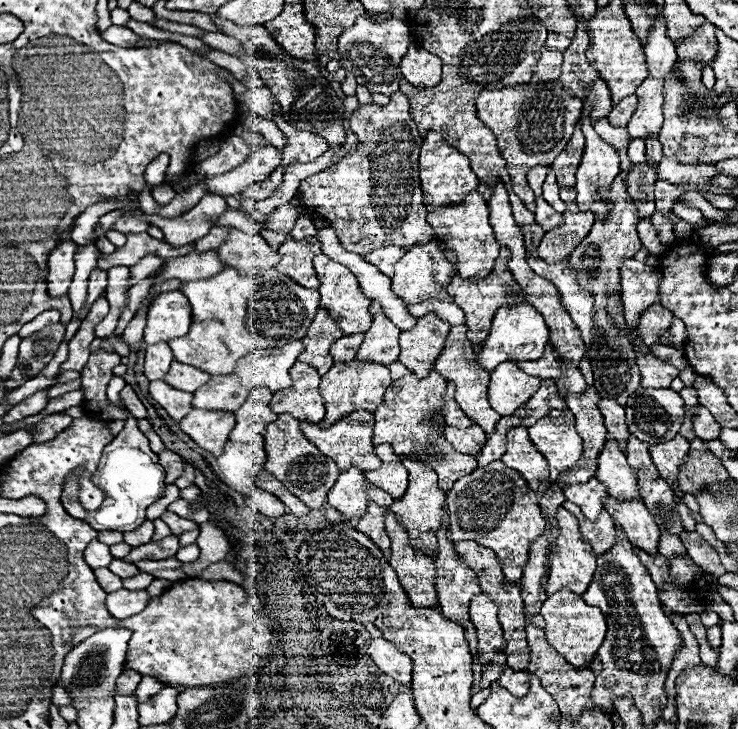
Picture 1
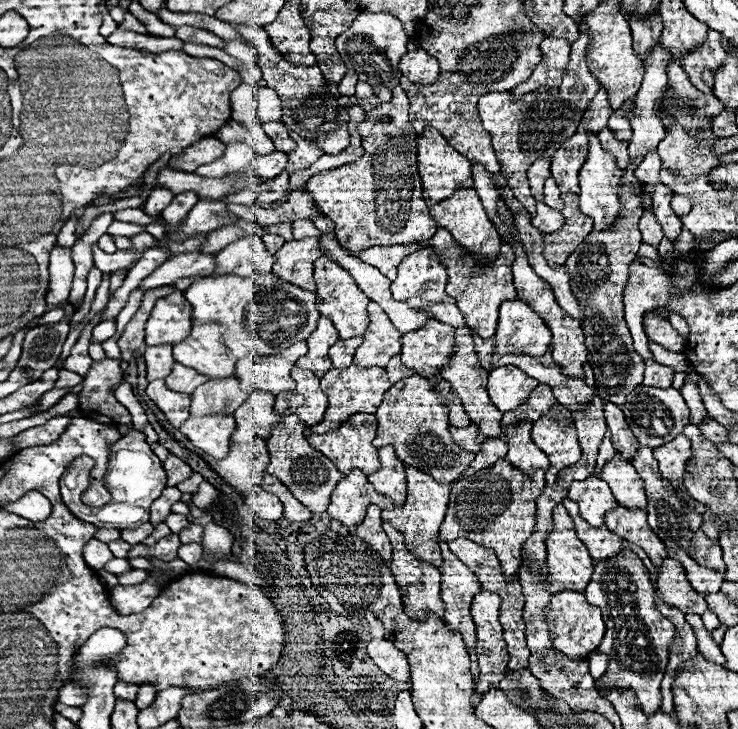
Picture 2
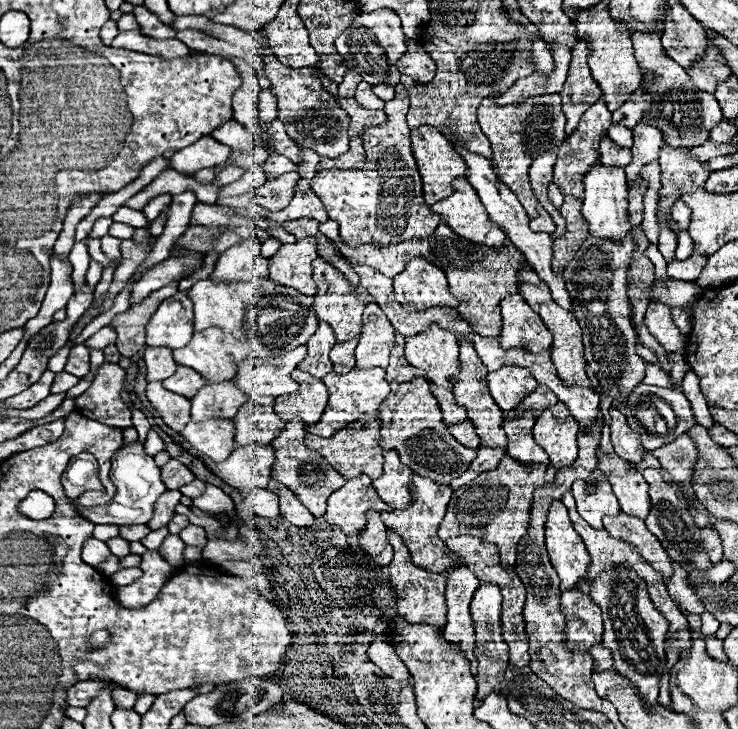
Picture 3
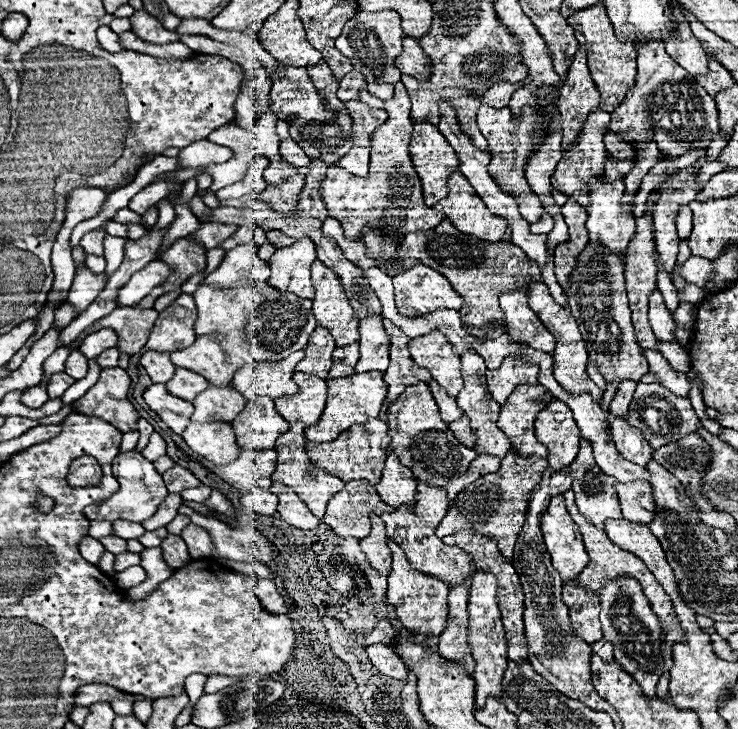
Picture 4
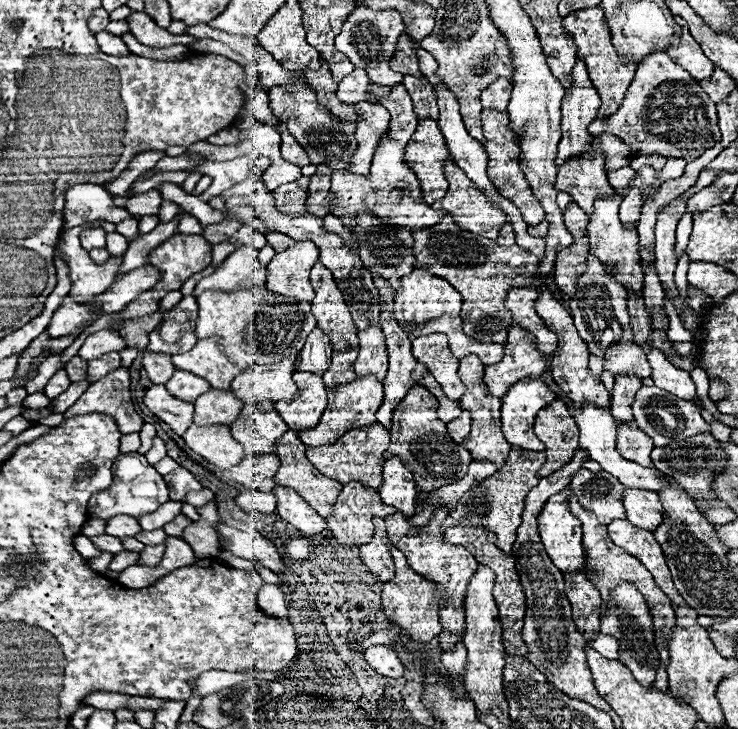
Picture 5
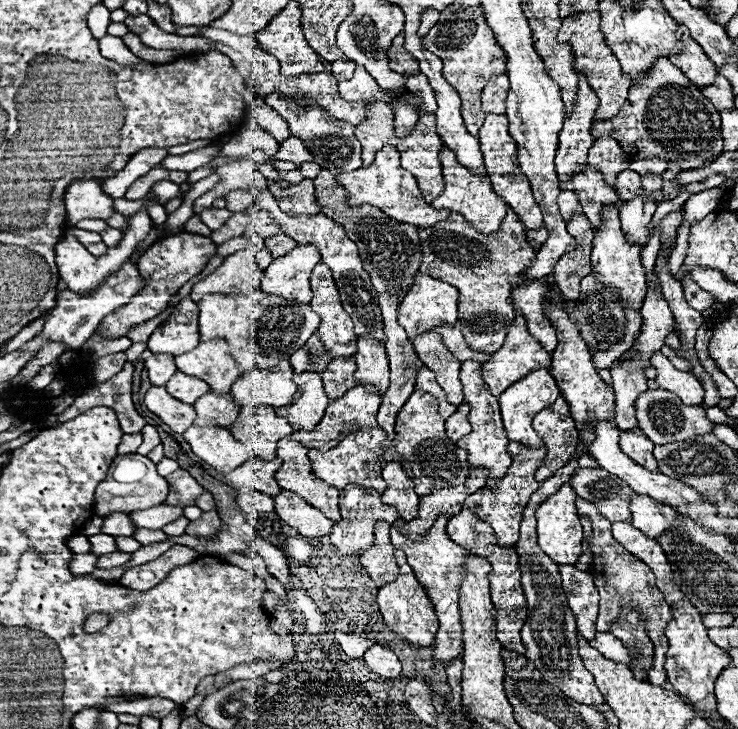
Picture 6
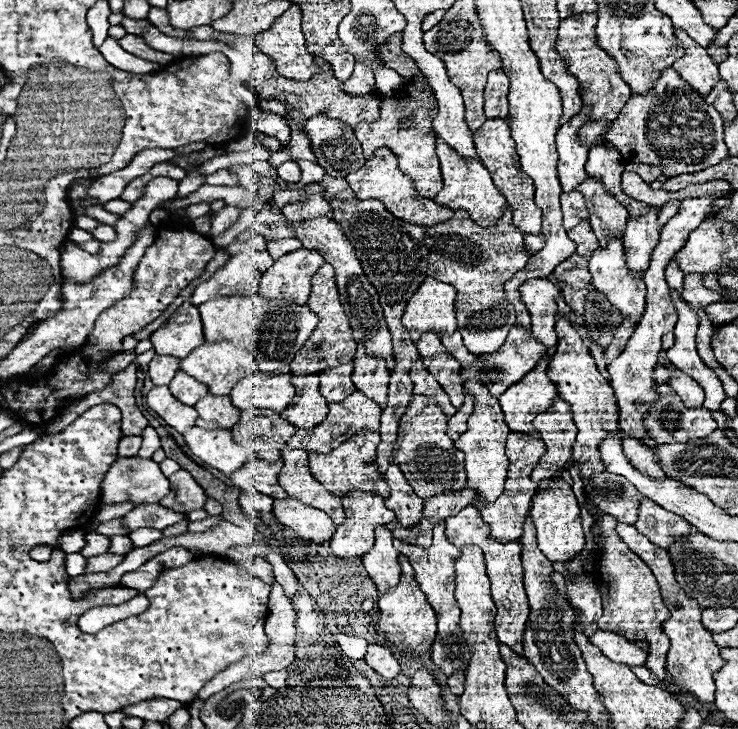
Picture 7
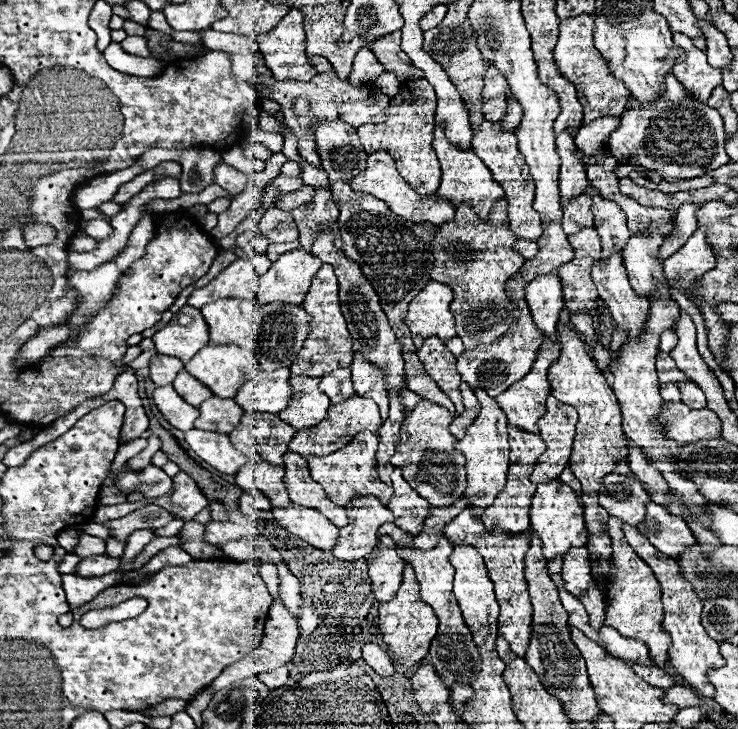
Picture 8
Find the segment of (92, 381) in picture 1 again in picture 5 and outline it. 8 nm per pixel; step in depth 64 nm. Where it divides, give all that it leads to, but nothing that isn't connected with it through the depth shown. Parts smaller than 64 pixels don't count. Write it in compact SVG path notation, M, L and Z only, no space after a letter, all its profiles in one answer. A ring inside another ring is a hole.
M118 368L104 376L102 380L90 384L90 388L64 412L64 418L74 418L78 414L104 412L116 418L122 434L140 432L144 420L134 410L130 396L130 368Z

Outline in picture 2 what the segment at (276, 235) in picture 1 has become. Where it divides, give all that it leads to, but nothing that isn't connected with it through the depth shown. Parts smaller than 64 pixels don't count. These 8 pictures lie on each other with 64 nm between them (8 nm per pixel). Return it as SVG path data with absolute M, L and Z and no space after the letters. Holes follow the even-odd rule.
M264 234L262 240L264 240L264 246L266 246L266 250L270 254L276 254L280 250L280 246L284 244L284 238L282 236L274 236L274 234Z

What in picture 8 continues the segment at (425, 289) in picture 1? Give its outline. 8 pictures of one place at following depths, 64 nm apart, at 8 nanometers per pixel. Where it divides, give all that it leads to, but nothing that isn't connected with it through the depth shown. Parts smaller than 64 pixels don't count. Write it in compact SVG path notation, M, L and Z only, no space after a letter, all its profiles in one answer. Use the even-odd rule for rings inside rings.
M432 280L410 302L404 322L412 332L412 340L416 348L420 348L422 340L430 336L440 338L442 342L448 342L450 338L456 336L454 316L448 310L452 296L454 294L450 292L450 286Z

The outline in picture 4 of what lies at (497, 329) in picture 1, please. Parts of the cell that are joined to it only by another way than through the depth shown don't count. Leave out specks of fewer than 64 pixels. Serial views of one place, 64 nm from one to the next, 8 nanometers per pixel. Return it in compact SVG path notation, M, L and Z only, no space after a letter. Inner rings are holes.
M512 290L500 296L500 308L504 310L508 322L508 336L512 342L528 344L540 352L554 352L556 340L540 322L538 314L528 306L528 292L526 290Z

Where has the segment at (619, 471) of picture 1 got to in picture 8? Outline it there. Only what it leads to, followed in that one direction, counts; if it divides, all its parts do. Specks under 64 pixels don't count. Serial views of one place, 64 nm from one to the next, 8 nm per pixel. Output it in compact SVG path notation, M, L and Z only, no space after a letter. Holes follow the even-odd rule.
M648 502L648 512L644 522L638 526L638 532L644 534L662 554L670 558L680 558L688 546L696 544L696 538L690 534L690 528L680 516L668 514L662 506Z

